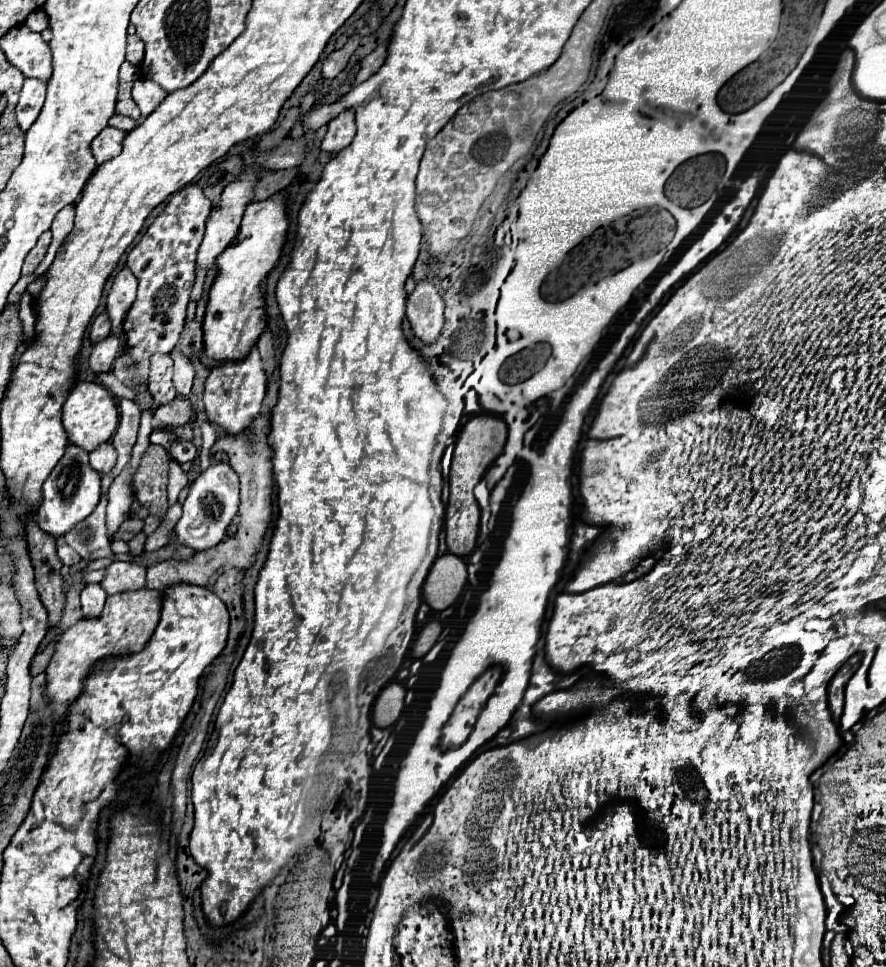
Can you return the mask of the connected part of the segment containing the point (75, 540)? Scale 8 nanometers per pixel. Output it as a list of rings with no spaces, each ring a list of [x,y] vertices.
[[[106,494],[100,496],[100,502],[96,510],[82,522],[78,522],[72,530],[64,534],[64,542],[72,546],[84,560],[96,560],[96,558],[108,558],[112,556],[110,540],[106,536]]]

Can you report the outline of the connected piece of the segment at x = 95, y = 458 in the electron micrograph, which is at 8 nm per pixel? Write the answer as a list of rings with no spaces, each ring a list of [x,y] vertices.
[[[106,442],[106,444],[100,444],[96,450],[92,450],[90,454],[90,466],[96,470],[96,472],[104,472],[108,474],[112,470],[116,462],[116,450],[112,450],[112,442]]]

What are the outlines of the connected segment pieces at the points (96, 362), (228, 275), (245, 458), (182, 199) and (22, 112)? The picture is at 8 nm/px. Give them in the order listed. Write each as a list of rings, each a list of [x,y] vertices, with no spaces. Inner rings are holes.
[[[110,334],[100,344],[94,346],[94,350],[90,354],[90,368],[96,374],[102,370],[110,370],[112,362],[118,358],[118,354],[120,354],[120,340],[118,340],[118,336]]]
[[[274,194],[272,198],[268,198],[264,202],[250,204],[244,212],[238,236],[234,238],[232,246],[228,246],[228,250],[224,250],[218,258],[218,276],[216,276],[212,288],[210,288],[210,302],[206,306],[206,316],[204,316],[204,354],[202,354],[202,362],[206,362],[208,366],[216,366],[222,360],[244,358],[262,334],[266,312],[262,310],[264,302],[262,302],[262,296],[260,296],[260,282],[276,266],[276,262],[280,258],[280,250],[282,250],[282,244],[284,244],[284,238],[286,238],[286,228],[288,228],[288,218],[286,218],[284,210],[286,210],[284,196],[280,196],[280,194]]]
[[[268,380],[268,392],[264,398],[264,406],[260,416],[256,416],[256,420],[240,434],[236,436],[224,436],[218,438],[212,450],[224,450],[230,458],[230,466],[234,468],[234,472],[240,478],[240,512],[236,518],[238,524],[238,532],[236,536],[220,542],[214,548],[208,548],[200,554],[196,554],[190,560],[164,560],[158,562],[154,566],[148,568],[148,576],[146,576],[146,586],[152,590],[164,590],[174,584],[198,584],[198,586],[206,586],[208,578],[232,564],[234,568],[250,568],[254,564],[254,554],[260,550],[262,544],[262,536],[266,534],[266,526],[270,522],[272,516],[272,464],[270,464],[270,446],[266,442],[266,434],[268,434],[268,426],[270,426],[270,408],[276,404],[276,392],[278,392],[278,382],[276,380]]]
[[[190,184],[176,192],[166,210],[152,222],[142,240],[130,250],[126,266],[138,278],[138,296],[124,320],[126,350],[114,362],[114,374],[118,380],[130,384],[136,376],[148,382],[148,358],[154,352],[172,352],[178,342],[178,336],[184,328],[188,296],[194,284],[196,268],[196,250],[204,238],[204,228],[212,202],[204,196],[200,186]],[[136,362],[138,374],[126,372],[126,364]]]
[[[26,78],[22,92],[20,92],[18,106],[16,106],[16,120],[24,132],[38,118],[44,98],[46,98],[46,82],[36,80],[36,78]]]

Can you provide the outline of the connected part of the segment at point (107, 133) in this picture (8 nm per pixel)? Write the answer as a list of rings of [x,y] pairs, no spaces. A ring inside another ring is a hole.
[[[104,128],[94,140],[92,140],[92,154],[96,158],[98,164],[118,156],[122,152],[122,140],[124,140],[126,132],[116,130],[116,128]]]

